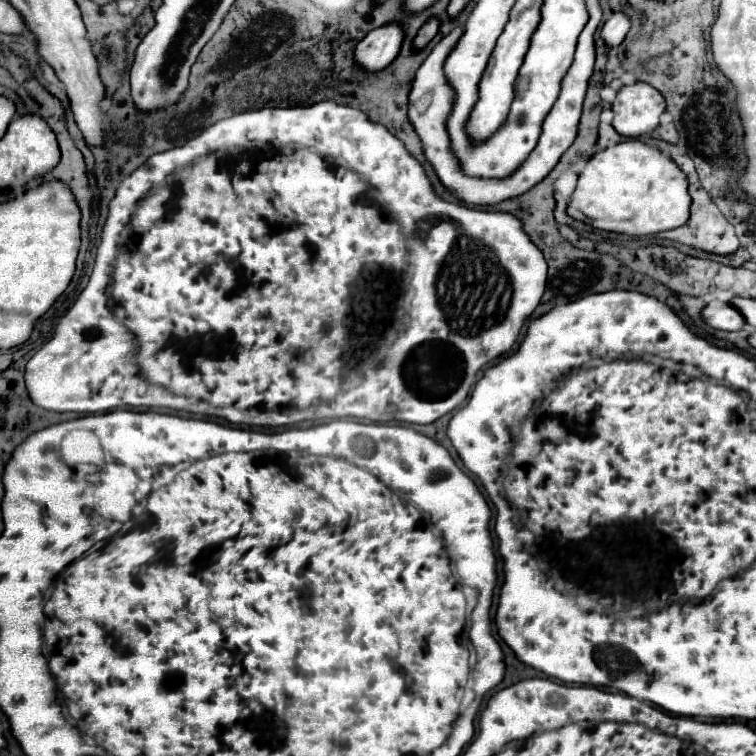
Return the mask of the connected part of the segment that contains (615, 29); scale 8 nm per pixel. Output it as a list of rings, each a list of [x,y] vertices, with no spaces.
[[[617,11],[617,13],[611,15],[609,21],[603,25],[601,37],[605,39],[607,47],[617,47],[617,45],[625,39],[625,35],[629,33],[629,29],[631,29],[631,19],[629,19],[629,15]]]

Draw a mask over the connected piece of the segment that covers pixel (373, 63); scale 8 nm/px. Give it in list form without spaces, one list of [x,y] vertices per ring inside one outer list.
[[[391,21],[383,27],[373,29],[365,39],[357,43],[355,57],[357,63],[365,69],[385,69],[401,49],[401,43],[405,39],[405,29],[399,21]]]

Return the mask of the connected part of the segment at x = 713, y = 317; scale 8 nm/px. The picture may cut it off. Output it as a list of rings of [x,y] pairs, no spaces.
[[[711,301],[703,309],[703,319],[707,325],[723,331],[739,331],[745,327],[745,317],[727,301]]]

